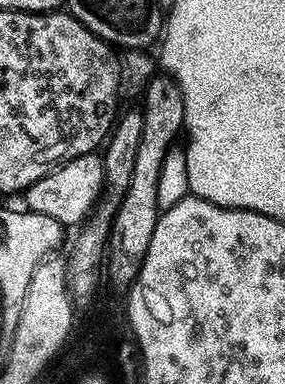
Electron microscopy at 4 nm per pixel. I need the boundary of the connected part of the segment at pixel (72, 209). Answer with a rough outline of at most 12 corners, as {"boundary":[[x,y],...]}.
{"boundary":[[103,157],[56,164],[22,193],[26,211],[64,226],[91,215]]}

